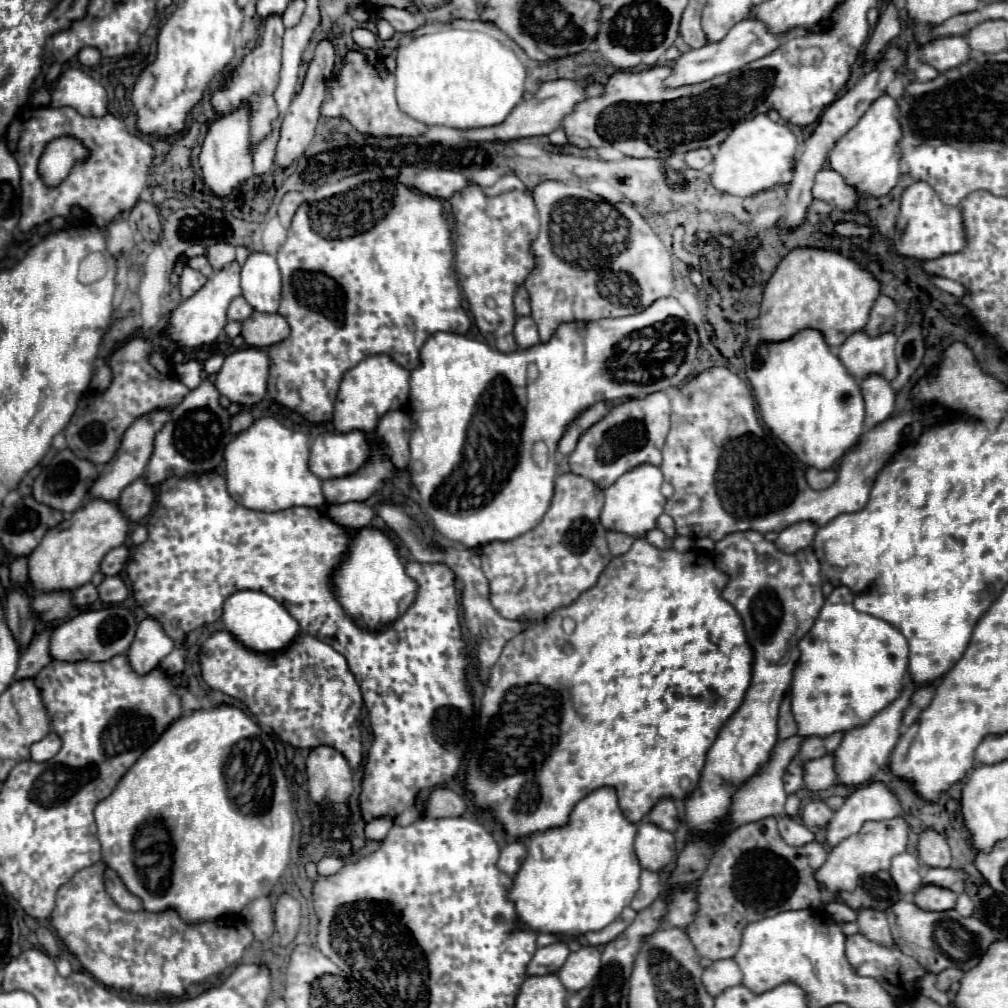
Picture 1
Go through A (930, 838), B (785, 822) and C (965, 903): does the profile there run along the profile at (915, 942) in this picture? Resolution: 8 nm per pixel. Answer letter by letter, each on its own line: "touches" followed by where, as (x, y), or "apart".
A: apart
B: apart
C: touches (961, 914)

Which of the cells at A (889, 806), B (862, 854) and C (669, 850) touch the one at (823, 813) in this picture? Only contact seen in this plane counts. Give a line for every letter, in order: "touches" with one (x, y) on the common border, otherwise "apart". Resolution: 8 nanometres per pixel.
A: touches (829, 821)
B: apart
C: apart

